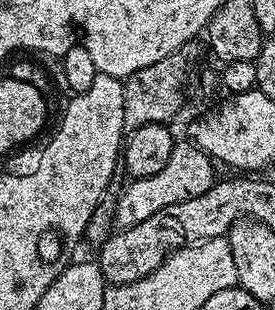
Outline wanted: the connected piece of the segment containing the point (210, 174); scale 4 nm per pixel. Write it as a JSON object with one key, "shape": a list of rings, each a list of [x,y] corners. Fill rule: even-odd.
{"shape":[[[180,139],[173,146],[173,154],[169,154],[169,162],[158,174],[140,180],[132,179],[131,185],[113,204],[113,220],[120,229],[137,226],[137,222],[145,222],[145,218],[153,218],[157,210],[165,210],[165,206],[173,206],[177,202],[185,202],[189,198],[197,198],[197,194],[205,194],[215,185],[217,179],[216,161],[199,149],[190,139]]]}

